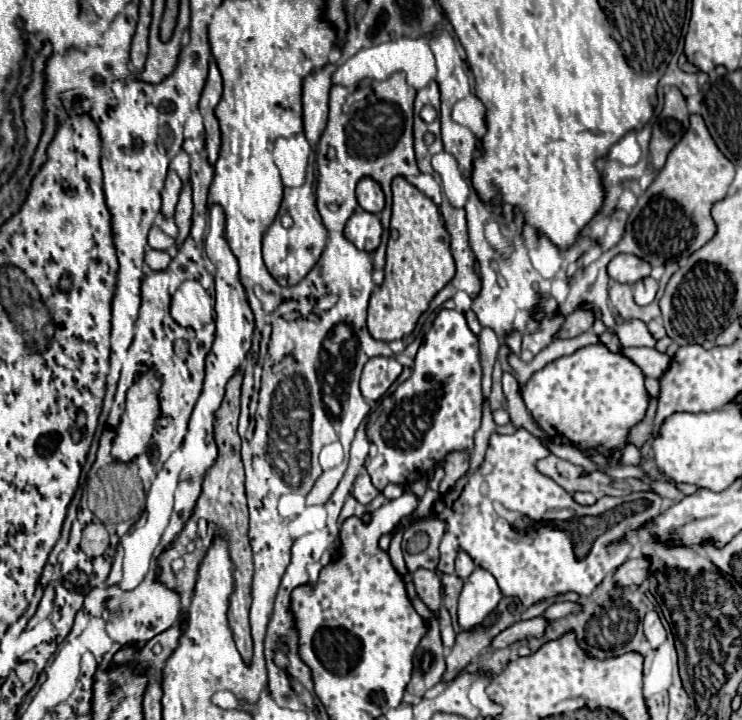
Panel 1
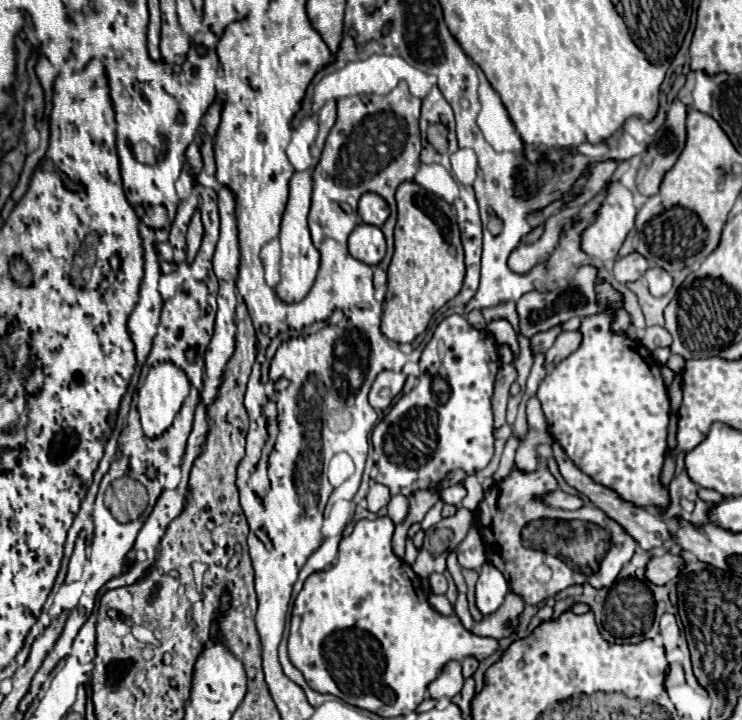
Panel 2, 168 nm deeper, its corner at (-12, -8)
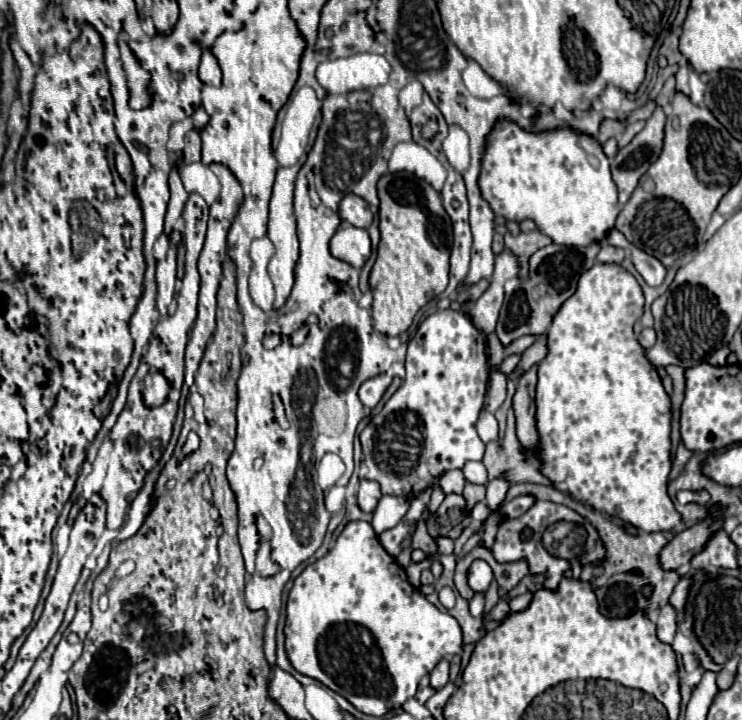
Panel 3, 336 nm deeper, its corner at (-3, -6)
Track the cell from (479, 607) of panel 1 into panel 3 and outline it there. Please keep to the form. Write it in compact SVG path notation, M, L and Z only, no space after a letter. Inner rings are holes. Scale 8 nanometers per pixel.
M475 559L475 561L471 563L471 567L469 567L467 577L469 577L469 587L471 587L475 593L485 593L485 591L489 589L491 581L493 581L493 571L491 571L491 567L489 567L485 561Z

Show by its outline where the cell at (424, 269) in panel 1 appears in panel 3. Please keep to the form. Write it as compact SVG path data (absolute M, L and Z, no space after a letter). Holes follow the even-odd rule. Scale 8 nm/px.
M387 173L379 179L379 255L369 283L373 291L373 327L389 337L405 333L415 313L449 283L449 249L453 243L451 219L435 189L413 173Z

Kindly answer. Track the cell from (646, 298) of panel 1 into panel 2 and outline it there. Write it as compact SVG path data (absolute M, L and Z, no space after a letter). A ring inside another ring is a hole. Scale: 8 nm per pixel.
M650 267L646 273L644 273L644 279L648 281L648 287L650 287L650 293L654 297L662 297L670 291L672 287L672 277L660 269L660 267Z

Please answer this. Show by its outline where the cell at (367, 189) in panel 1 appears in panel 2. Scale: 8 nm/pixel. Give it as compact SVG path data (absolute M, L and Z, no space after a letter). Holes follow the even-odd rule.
M364 193L358 201L358 215L362 217L364 223L374 225L374 227L382 227L382 223L390 215L390 209L388 209L386 201L380 195Z

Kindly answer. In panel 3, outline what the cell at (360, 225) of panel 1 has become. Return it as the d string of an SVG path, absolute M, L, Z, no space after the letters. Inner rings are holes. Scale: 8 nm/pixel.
M341 225L331 239L331 255L361 269L371 255L371 239L367 229Z

